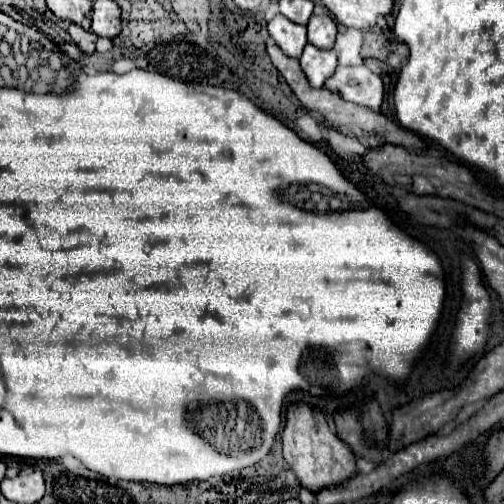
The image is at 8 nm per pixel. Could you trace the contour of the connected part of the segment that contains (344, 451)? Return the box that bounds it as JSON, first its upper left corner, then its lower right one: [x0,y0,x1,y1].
[282,405,356,493]

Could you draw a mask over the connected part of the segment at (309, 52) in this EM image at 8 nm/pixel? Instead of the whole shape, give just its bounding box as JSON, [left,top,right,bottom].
[300,43,336,89]

